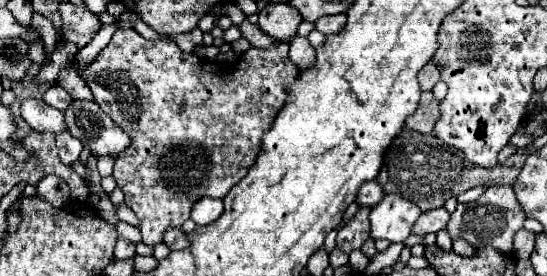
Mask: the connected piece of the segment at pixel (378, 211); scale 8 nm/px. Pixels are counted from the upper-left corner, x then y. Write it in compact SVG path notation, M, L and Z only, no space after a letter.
M385 194L385 198L371 210L371 238L385 238L391 242L403 242L411 234L411 226L419 218L421 210L415 202L403 196Z

